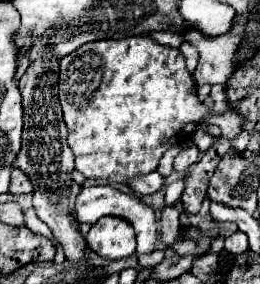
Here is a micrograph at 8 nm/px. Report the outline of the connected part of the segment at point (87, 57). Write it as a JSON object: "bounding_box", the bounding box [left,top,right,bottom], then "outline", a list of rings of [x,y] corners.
{"bounding_box":[60,35,230,185],"outline":[[[148,35],[128,39],[100,39],[84,43],[60,61],[60,103],[68,127],[68,145],[76,157],[76,171],[88,179],[106,179],[128,185],[134,177],[148,175],[158,167],[160,157],[172,147],[190,139],[196,127],[209,115],[221,114],[230,108],[225,86],[212,85],[212,109],[200,103],[196,83],[186,69],[184,55],[178,49],[156,43]]]}

